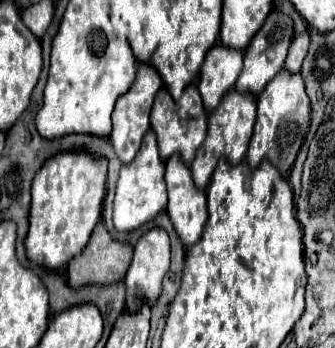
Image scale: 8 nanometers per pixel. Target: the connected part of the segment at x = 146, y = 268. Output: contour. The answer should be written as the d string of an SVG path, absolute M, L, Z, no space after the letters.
M151 227L135 245L131 267L125 275L127 309L135 313L143 301L149 305L161 293L161 281L169 271L169 235L161 227Z

